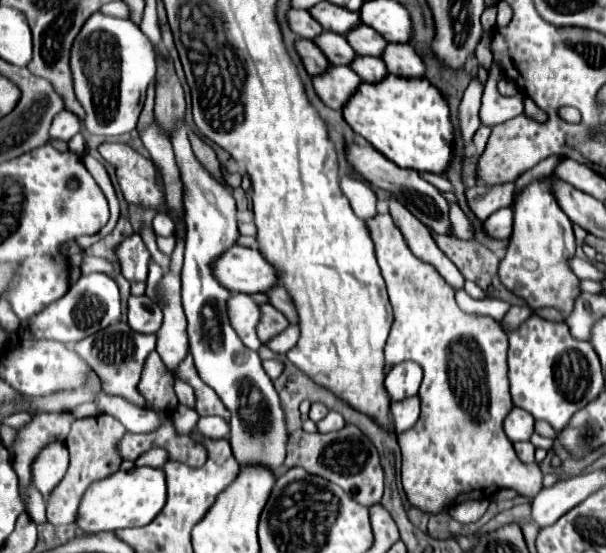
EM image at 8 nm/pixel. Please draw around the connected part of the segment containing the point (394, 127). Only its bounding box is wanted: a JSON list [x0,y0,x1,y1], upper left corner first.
[346,75,452,173]

